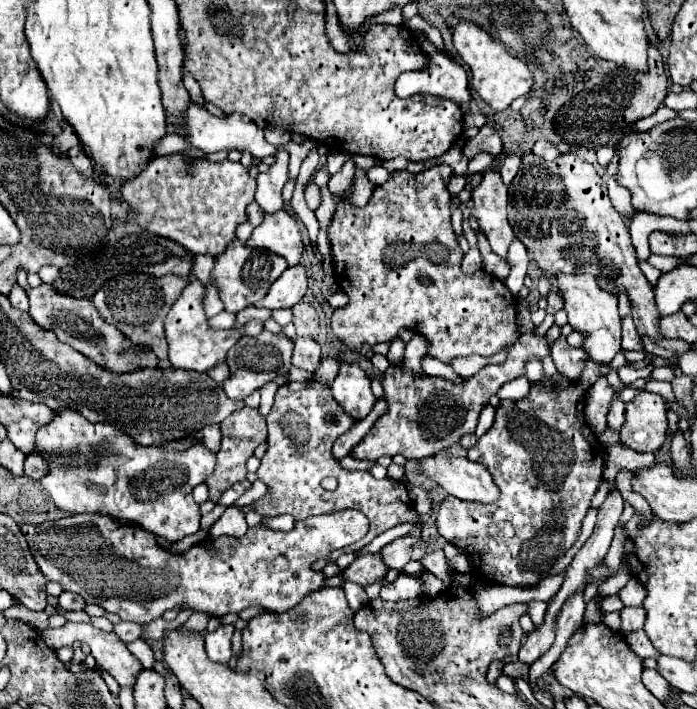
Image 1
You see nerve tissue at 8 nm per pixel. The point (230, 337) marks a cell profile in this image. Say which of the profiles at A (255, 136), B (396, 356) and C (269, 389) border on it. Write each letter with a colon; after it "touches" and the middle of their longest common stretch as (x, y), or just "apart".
A: apart
B: apart
C: apart

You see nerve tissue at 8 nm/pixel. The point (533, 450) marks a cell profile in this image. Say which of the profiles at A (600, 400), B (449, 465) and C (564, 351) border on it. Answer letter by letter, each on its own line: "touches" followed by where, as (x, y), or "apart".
A: touches (584, 407)
B: touches (492, 481)
C: touches (579, 375)

